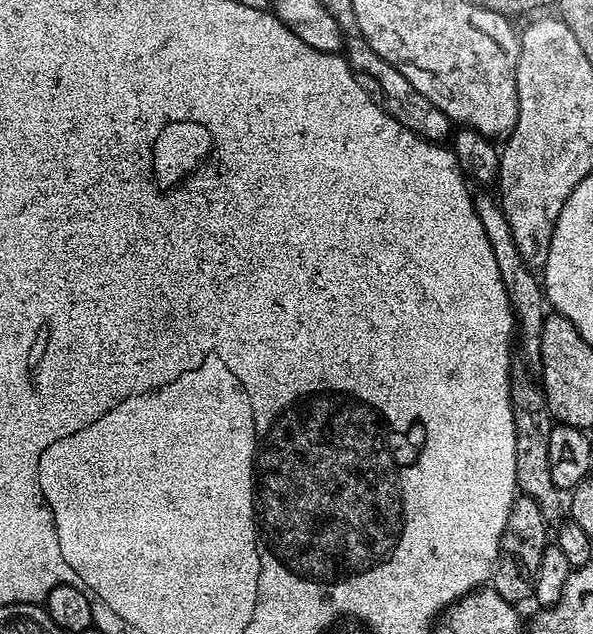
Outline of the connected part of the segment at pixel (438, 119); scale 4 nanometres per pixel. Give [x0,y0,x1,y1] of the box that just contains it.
[347,33,451,143]

